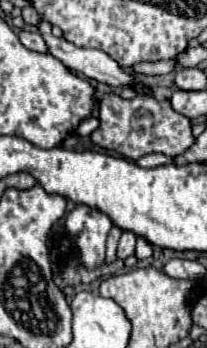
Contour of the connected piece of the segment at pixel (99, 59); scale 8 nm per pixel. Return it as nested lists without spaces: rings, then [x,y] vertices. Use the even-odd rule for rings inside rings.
[[[43,21],[39,25],[39,33],[43,35],[49,53],[53,57],[57,57],[63,65],[67,65],[69,69],[85,75],[87,79],[99,81],[99,83],[107,83],[111,87],[131,87],[137,95],[153,95],[153,91],[147,85],[137,83],[133,73],[123,71],[115,59],[111,59],[107,53],[99,51],[99,49],[85,49],[85,47],[77,47],[69,41],[65,41],[63,37],[57,39],[51,33],[51,25],[47,21]]]

